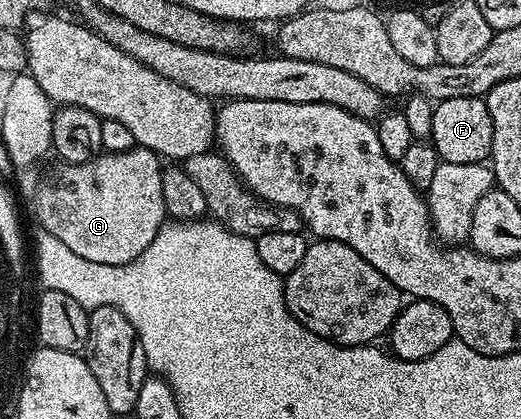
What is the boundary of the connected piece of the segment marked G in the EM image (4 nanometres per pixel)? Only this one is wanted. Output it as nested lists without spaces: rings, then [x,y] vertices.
[[[134,146],[124,152],[106,152],[80,164],[60,163],[52,176],[43,180],[35,192],[35,216],[42,231],[61,238],[73,254],[94,264],[121,266],[133,262],[157,238],[159,229],[168,219],[165,198],[161,198],[161,178],[164,165],[155,152]]]

